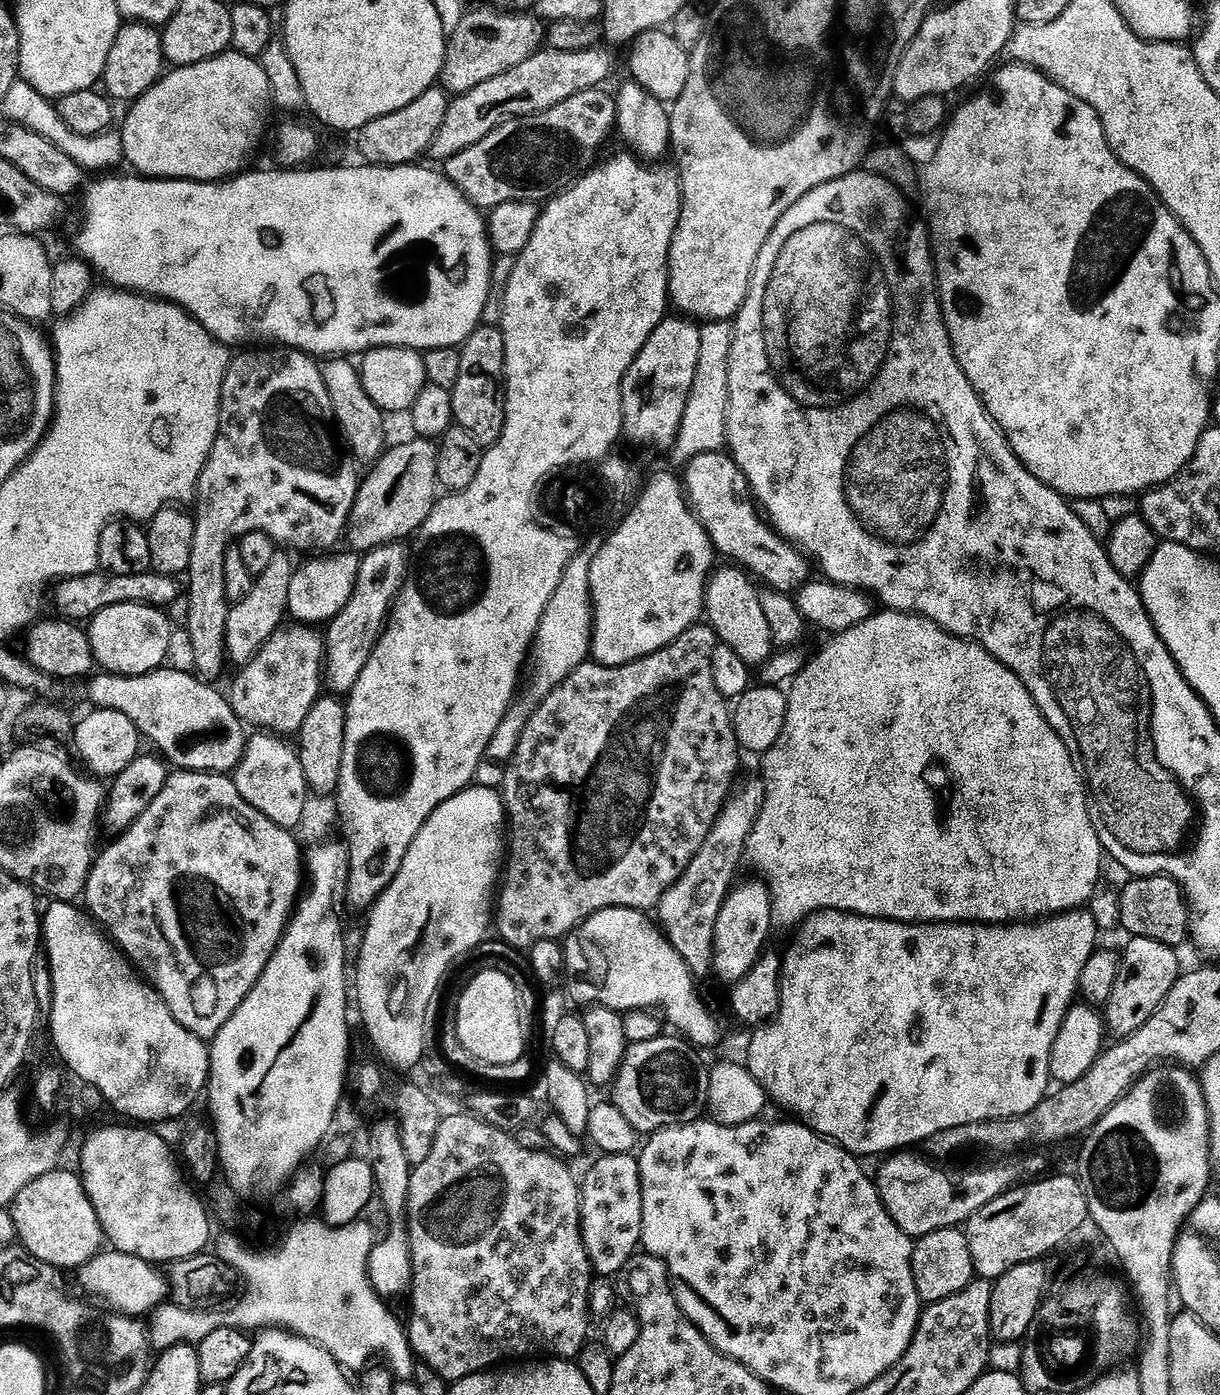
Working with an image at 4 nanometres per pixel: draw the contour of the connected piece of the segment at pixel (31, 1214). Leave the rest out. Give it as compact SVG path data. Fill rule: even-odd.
M50 1171L30 1182L30 1186L26 1186L26 1190L22 1190L11 1204L10 1211L19 1243L27 1249L29 1257L37 1256L42 1263L53 1264L56 1268L76 1270L101 1251L102 1233L83 1179L75 1171L60 1171Z

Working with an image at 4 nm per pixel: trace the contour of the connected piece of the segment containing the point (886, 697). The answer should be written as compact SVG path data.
M880 610L858 625L847 629L845 632L833 635L832 640L808 665L797 671L790 687L787 689L788 713L782 734L778 742L769 752L763 753L764 772L764 801L756 824L748 836L747 855L761 868L763 879L766 881L772 894L772 918L777 925L788 928L791 924L799 925L808 915L825 910L833 912L853 912L855 916L873 916L876 920L898 920L905 924L930 924L933 922L971 922L974 924L1014 924L1017 922L1036 922L1041 918L1049 918L1061 912L1080 910L1089 903L1092 895L1101 883L1100 860L1102 849L1100 835L1096 833L1096 825L1092 822L1090 811L1090 796L1086 791L1085 781L1082 779L1081 769L1074 759L1074 753L1064 745L1064 739L1048 725L1048 719L1040 713L1040 707L1026 690L1026 686L1002 662L998 662L986 651L981 644L964 639L963 636L954 636L950 632L939 628L932 620L925 616L917 616L910 612L894 612Z

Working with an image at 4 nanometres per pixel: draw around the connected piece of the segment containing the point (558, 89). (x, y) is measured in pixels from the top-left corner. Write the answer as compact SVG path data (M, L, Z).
M608 46L577 52L553 48L538 50L526 58L522 66L514 66L514 70L506 70L506 74L498 74L498 78L482 82L474 86L474 90L459 93L449 103L446 118L442 118L442 126L438 126L430 156L439 162L446 162L454 154L482 142L482 138L506 122L537 116L540 112L558 106L558 102L566 102L566 98L599 89L607 82L616 64L616 56L611 51L615 52Z

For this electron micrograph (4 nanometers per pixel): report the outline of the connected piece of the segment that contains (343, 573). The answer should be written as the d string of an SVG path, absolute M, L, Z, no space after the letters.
M351 550L338 553L309 559L312 561L300 567L286 584L285 609L296 619L293 621L306 626L316 626L318 622L326 624L345 608L357 582L361 557Z

